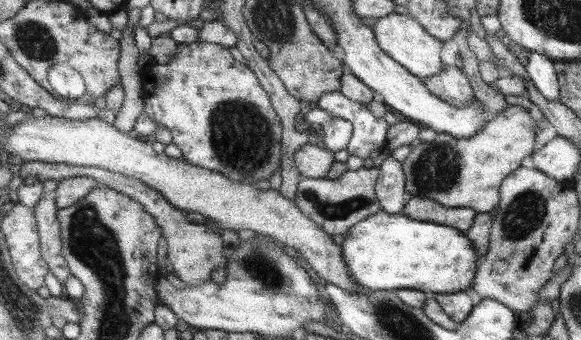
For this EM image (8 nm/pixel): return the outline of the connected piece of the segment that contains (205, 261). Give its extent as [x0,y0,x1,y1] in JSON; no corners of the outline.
[19,161,226,285]

